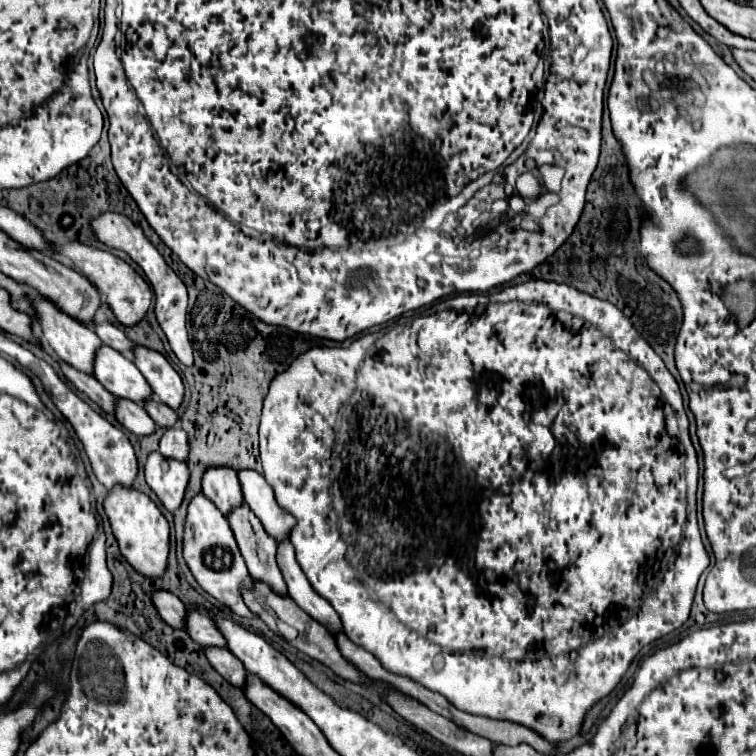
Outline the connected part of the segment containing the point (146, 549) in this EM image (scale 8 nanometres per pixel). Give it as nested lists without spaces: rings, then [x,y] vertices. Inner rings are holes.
[[[116,487],[104,499],[104,511],[110,519],[114,537],[120,545],[120,553],[134,567],[134,571],[138,571],[148,579],[162,579],[168,567],[170,527],[166,517],[160,513],[160,509],[140,491],[134,491],[132,487],[128,489]]]

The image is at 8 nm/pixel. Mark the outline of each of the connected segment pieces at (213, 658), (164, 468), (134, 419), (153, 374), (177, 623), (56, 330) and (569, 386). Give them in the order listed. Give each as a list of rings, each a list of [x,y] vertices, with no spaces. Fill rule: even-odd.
[[[208,647],[206,649],[206,657],[210,661],[210,665],[226,679],[230,681],[234,687],[244,689],[246,685],[246,677],[248,671],[242,665],[242,661],[238,657],[234,657],[228,649],[216,649],[216,647]]]
[[[158,451],[148,455],[146,483],[170,513],[180,507],[188,479],[190,471],[186,465],[180,465],[180,461],[168,461],[166,457],[160,457]]]
[[[124,399],[116,401],[116,419],[130,433],[134,433],[138,437],[152,435],[158,429],[158,425],[152,421],[152,417],[148,415],[148,411],[142,405],[136,405],[136,403],[124,401]]]
[[[134,345],[132,355],[134,365],[142,371],[144,379],[150,381],[156,399],[178,411],[184,399],[184,383],[180,375],[172,369],[172,365],[164,359],[164,355],[140,345]]]
[[[168,591],[154,593],[154,605],[160,613],[160,617],[174,629],[186,631],[186,605]]]
[[[34,301],[34,309],[36,309],[36,317],[40,321],[42,333],[44,333],[44,343],[68,365],[72,365],[74,369],[80,369],[86,375],[94,375],[94,357],[96,351],[102,347],[100,337],[86,325],[80,325],[78,321],[72,321],[72,317],[68,317],[66,313],[60,313],[60,309],[56,309],[54,305],[48,305],[46,301]]]
[[[532,279],[532,281],[526,281],[526,283],[520,283],[520,285],[514,285],[514,287],[506,287],[502,291],[496,291],[496,293],[480,293],[480,295],[458,295],[458,297],[448,297],[444,301],[438,301],[434,305],[430,305],[428,309],[424,309],[424,313],[420,311],[420,315],[416,315],[414,319],[406,319],[402,323],[396,323],[394,329],[390,329],[388,333],[380,331],[382,335],[364,335],[356,341],[352,341],[348,347],[314,347],[310,349],[308,353],[300,355],[284,373],[276,375],[272,385],[270,385],[270,391],[264,399],[264,409],[262,409],[262,423],[260,423],[260,461],[262,461],[262,473],[266,477],[266,481],[270,483],[270,487],[274,489],[276,493],[276,501],[286,509],[290,511],[294,517],[296,517],[296,527],[292,529],[292,535],[290,535],[290,541],[296,549],[296,559],[306,575],[306,579],[310,581],[310,585],[314,587],[314,591],[318,595],[322,595],[340,615],[340,619],[344,621],[344,631],[348,635],[348,639],[364,649],[368,649],[368,653],[372,653],[386,671],[394,673],[394,675],[402,675],[402,677],[408,677],[412,679],[414,683],[434,691],[434,693],[440,693],[444,695],[456,709],[460,711],[468,711],[472,715],[484,715],[484,717],[490,717],[490,719],[508,719],[508,721],[516,721],[520,725],[526,725],[526,727],[532,727],[536,729],[544,739],[550,739],[550,741],[566,741],[566,739],[572,739],[574,735],[580,733],[582,729],[582,723],[584,723],[584,717],[586,713],[602,699],[606,697],[608,693],[612,693],[616,689],[616,685],[622,681],[624,673],[628,671],[632,659],[638,655],[638,651],[664,637],[666,633],[682,627],[690,615],[690,607],[692,607],[692,601],[694,601],[694,591],[696,591],[696,583],[702,575],[702,571],[708,567],[710,559],[708,559],[708,553],[706,549],[702,547],[702,539],[697,522],[696,513],[696,493],[698,487],[699,478],[699,466],[696,456],[696,451],[692,447],[691,438],[688,437],[688,419],[686,419],[686,411],[684,411],[684,405],[682,405],[682,393],[680,393],[680,387],[676,383],[676,379],[670,375],[670,371],[666,369],[666,365],[660,361],[660,357],[656,357],[656,353],[652,351],[652,347],[636,333],[636,329],[632,329],[632,323],[616,309],[612,307],[610,303],[606,301],[600,301],[596,297],[590,297],[588,293],[580,293],[568,285],[556,285],[554,281],[542,281],[542,279]],[[662,393],[666,397],[668,403],[672,403],[672,409],[678,417],[678,423],[676,423],[676,417],[672,417],[672,411],[668,411],[668,405],[662,397]],[[682,443],[682,449],[684,449],[684,455],[686,455],[686,461],[684,465],[680,465],[680,451],[678,451],[678,445]]]

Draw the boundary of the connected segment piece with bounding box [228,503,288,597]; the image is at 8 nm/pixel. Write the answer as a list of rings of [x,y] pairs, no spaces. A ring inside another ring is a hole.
[[[246,503],[240,505],[240,509],[232,513],[232,517],[228,517],[228,523],[234,531],[252,579],[266,583],[274,593],[286,597],[286,581],[276,563],[278,543],[272,541],[268,533],[264,533],[264,527],[260,525],[260,521],[256,521],[256,515],[246,507]]]

